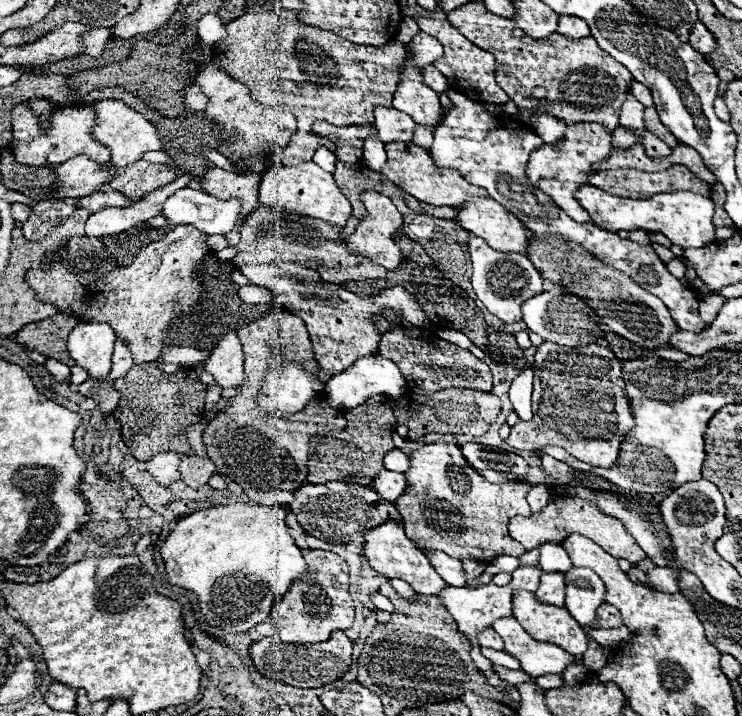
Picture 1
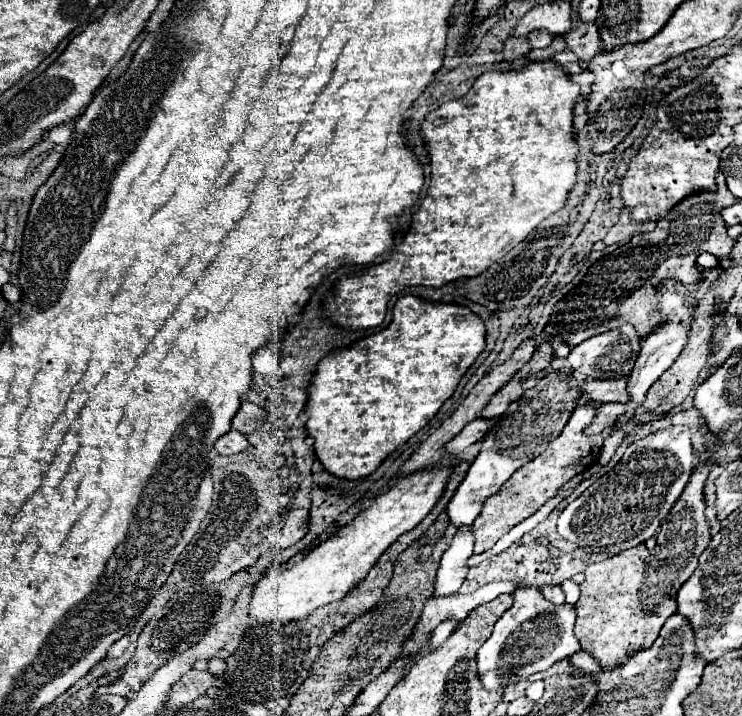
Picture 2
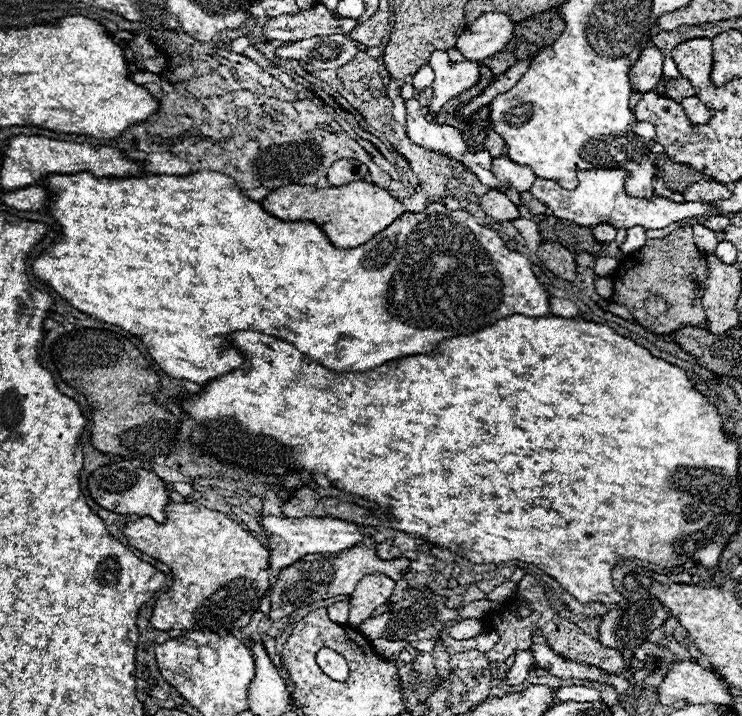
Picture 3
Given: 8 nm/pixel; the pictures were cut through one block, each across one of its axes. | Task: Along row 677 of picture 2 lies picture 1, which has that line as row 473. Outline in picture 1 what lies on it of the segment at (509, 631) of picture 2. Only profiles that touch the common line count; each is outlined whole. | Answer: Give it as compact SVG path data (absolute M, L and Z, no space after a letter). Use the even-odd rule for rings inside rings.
M462 444L464 458L476 468L486 480L492 480L494 484L506 484L506 482L518 482L524 476L528 476L530 466L528 462L514 454L504 450L492 450L484 444Z

